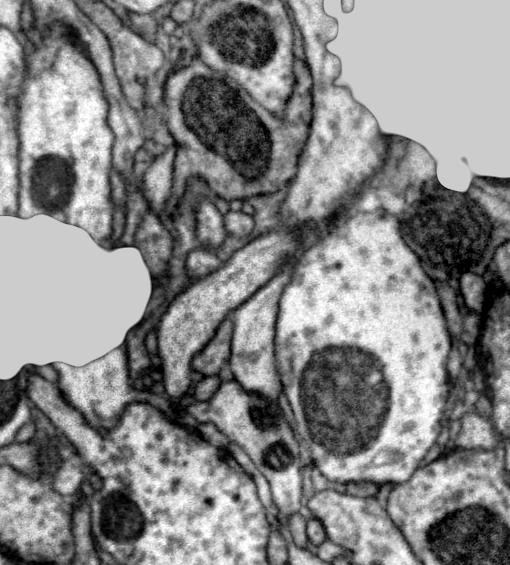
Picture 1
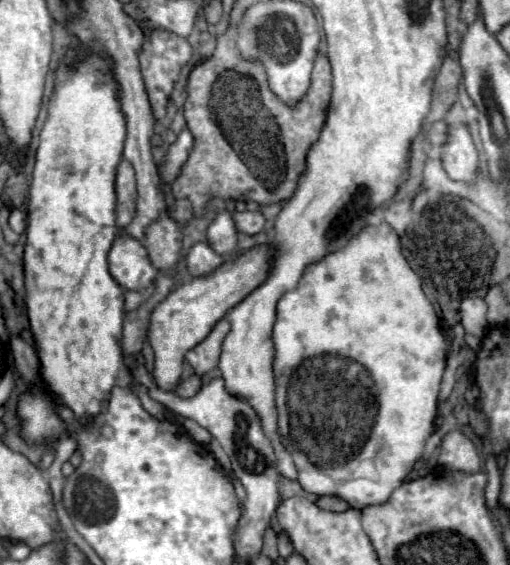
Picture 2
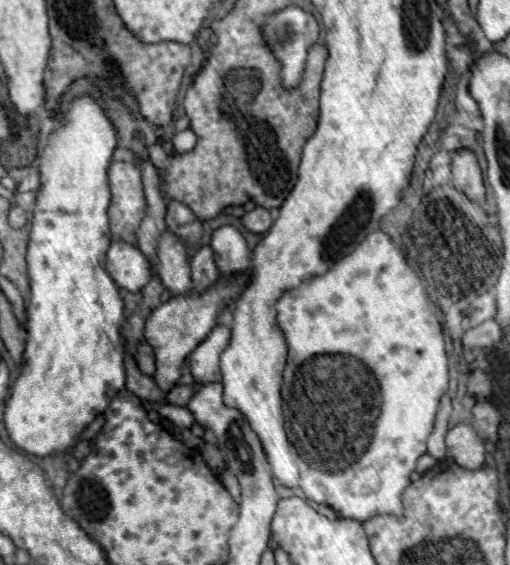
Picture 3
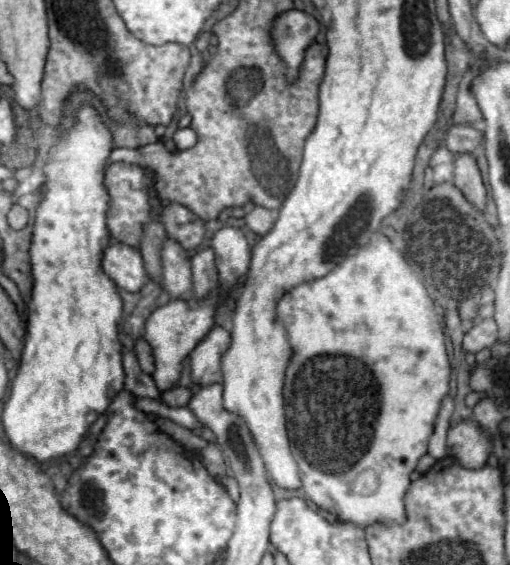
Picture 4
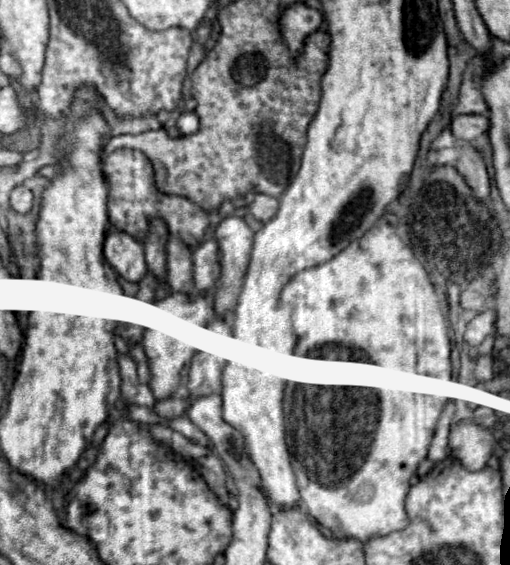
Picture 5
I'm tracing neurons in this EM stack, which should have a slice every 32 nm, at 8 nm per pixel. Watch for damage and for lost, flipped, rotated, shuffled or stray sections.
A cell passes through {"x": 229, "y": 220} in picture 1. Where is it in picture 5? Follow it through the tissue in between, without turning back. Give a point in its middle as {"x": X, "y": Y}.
{"x": 263, "y": 207}

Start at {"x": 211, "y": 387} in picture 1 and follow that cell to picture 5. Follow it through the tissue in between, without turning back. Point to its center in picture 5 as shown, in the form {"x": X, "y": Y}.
{"x": 170, "y": 409}

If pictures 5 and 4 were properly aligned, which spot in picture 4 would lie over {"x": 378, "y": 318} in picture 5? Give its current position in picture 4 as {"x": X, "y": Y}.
{"x": 376, "y": 330}

